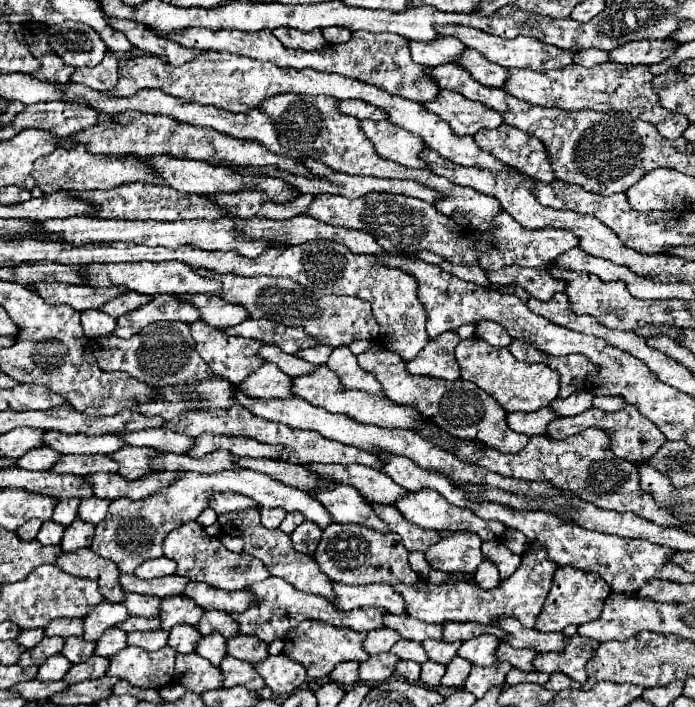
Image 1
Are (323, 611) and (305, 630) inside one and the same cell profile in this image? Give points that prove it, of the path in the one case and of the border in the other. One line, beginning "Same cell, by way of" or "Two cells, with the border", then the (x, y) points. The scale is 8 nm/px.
Two cells, with the border (284, 640), (288, 631), (296, 627), (300, 621), (305, 621), (306, 619), (323, 621), (336, 627), (350, 628), (352, 631), (367, 632)

